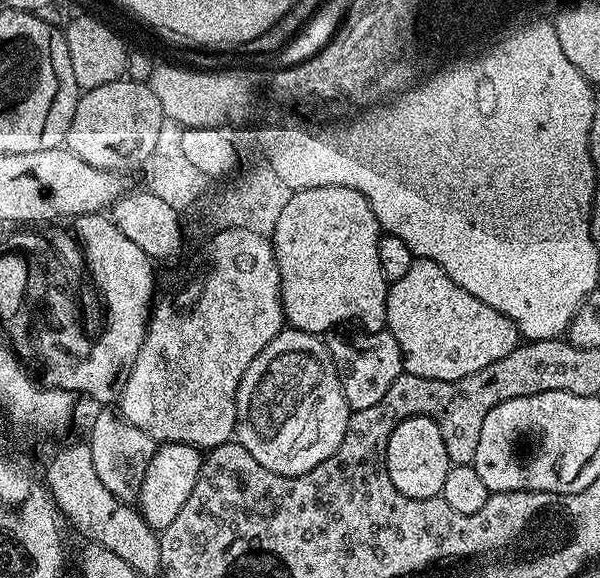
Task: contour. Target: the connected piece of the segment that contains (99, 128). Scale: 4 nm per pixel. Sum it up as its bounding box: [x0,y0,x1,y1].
[65,79,163,175]

